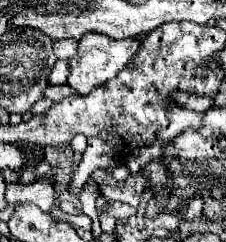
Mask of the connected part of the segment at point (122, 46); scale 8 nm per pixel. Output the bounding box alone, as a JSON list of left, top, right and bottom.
[68,33,140,95]

